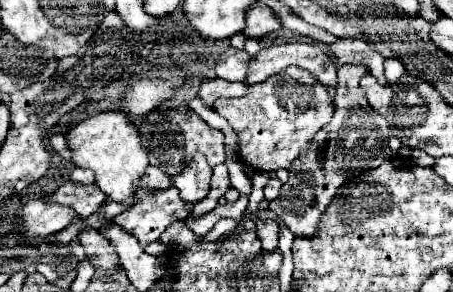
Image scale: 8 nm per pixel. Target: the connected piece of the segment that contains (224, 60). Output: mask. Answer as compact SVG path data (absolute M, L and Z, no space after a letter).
M229 47L221 55L221 59L215 67L215 73L217 73L217 77L227 79L227 81L243 81L247 67L249 67L249 61L251 61L251 57L247 51L239 51L239 49Z

